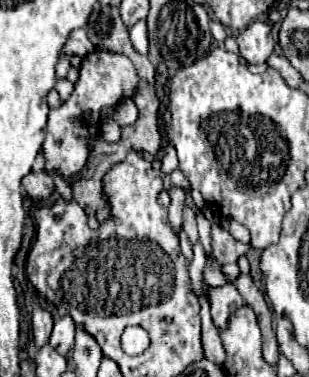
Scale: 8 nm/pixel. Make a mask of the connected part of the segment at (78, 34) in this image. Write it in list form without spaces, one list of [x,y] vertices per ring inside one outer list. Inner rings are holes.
[[[74,29],[68,35],[68,39],[66,39],[64,47],[62,47],[62,57],[64,55],[80,55],[80,57],[86,57],[92,51],[94,51],[94,45],[88,41],[86,31],[84,29]]]

